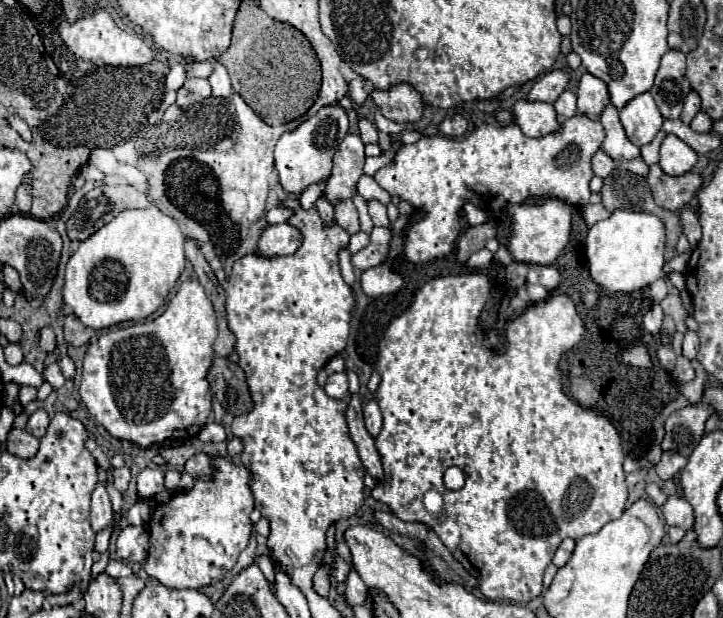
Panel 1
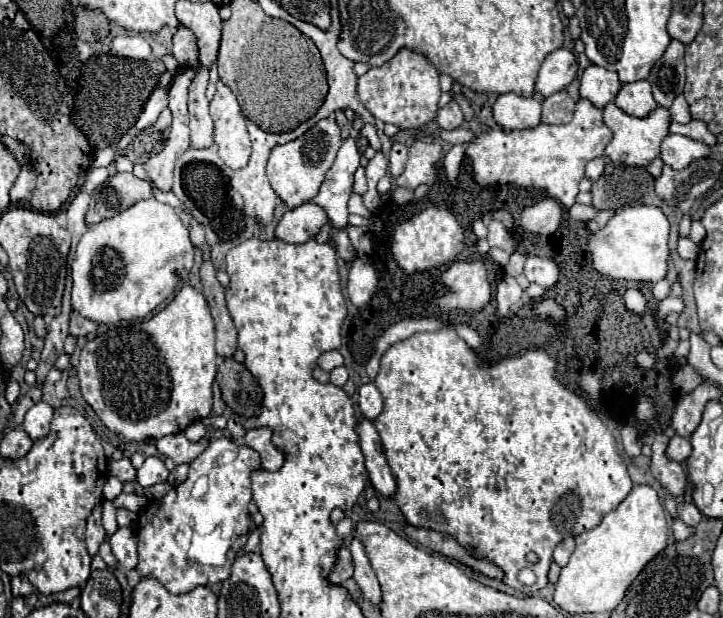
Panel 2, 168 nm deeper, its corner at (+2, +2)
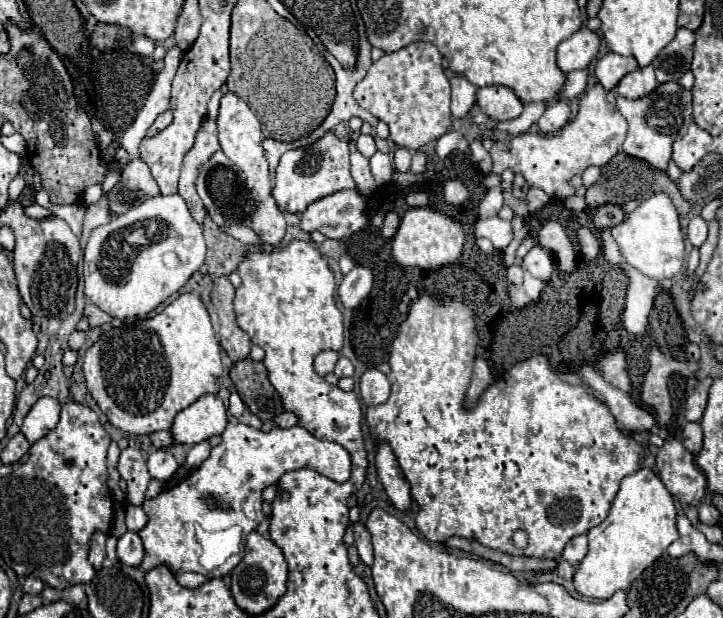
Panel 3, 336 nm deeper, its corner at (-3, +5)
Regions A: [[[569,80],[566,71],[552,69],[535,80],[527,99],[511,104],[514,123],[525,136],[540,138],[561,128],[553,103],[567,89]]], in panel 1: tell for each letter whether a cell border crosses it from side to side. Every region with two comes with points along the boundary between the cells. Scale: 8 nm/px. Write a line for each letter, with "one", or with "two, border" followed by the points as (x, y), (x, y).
A: two, border (525, 99), (545, 101), (552, 105)

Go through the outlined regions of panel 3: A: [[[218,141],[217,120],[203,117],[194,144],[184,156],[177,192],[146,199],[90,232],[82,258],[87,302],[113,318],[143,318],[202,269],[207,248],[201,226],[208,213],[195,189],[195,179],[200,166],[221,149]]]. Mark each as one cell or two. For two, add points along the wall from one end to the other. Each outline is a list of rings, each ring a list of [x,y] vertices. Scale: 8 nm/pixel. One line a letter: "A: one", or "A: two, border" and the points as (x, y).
A: two, border (177, 191), (192, 218), (200, 226)

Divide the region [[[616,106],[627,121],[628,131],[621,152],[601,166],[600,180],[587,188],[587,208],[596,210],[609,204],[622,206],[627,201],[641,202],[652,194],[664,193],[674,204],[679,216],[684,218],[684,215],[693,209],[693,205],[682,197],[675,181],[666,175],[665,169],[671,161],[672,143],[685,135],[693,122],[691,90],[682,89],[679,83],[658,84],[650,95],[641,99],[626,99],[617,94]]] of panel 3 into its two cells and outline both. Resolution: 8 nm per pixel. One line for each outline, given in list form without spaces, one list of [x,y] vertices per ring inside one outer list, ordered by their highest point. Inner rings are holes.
[[[679,83],[658,84],[650,95],[645,95],[641,99],[626,99],[617,94],[616,106],[628,125],[621,152],[630,157],[642,159],[656,169],[665,171],[671,161],[672,143],[685,135],[690,123],[693,122],[691,90],[682,89]]]
[[[618,152],[606,165],[601,166],[600,180],[587,188],[585,201],[587,208],[596,210],[596,208],[602,207],[602,205],[611,204],[622,206],[625,205],[627,201],[632,200],[641,202],[656,193],[668,195],[681,218],[684,218],[684,215],[686,215],[690,209],[693,209],[693,205],[682,197],[675,181],[672,181],[672,179],[666,175],[665,171],[656,169],[656,167],[642,159],[630,157],[630,155],[624,154],[624,152]]]

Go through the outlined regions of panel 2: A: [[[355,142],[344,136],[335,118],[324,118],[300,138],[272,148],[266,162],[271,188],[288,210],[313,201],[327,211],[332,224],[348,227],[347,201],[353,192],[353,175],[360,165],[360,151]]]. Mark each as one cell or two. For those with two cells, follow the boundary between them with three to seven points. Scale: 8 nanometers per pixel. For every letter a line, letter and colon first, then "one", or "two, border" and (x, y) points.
A: two, border (343, 135), (334, 161), (326, 171), (313, 200)

